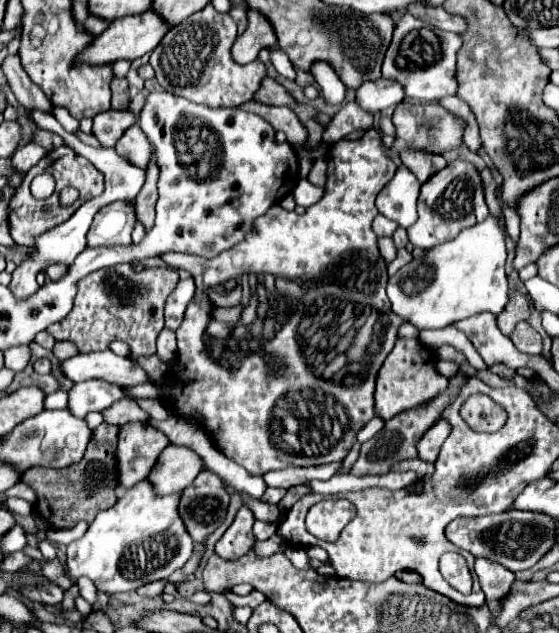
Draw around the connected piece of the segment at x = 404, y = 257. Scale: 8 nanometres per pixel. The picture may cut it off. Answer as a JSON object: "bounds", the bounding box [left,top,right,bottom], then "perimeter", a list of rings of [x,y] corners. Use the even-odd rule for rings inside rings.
{"bounds":[388,249,412,275],"perimeter":[[[398,249],[398,255],[396,255],[396,259],[388,265],[388,275],[394,275],[400,267],[404,267],[404,265],[408,265],[412,261],[412,255],[406,251],[406,249]]]}

